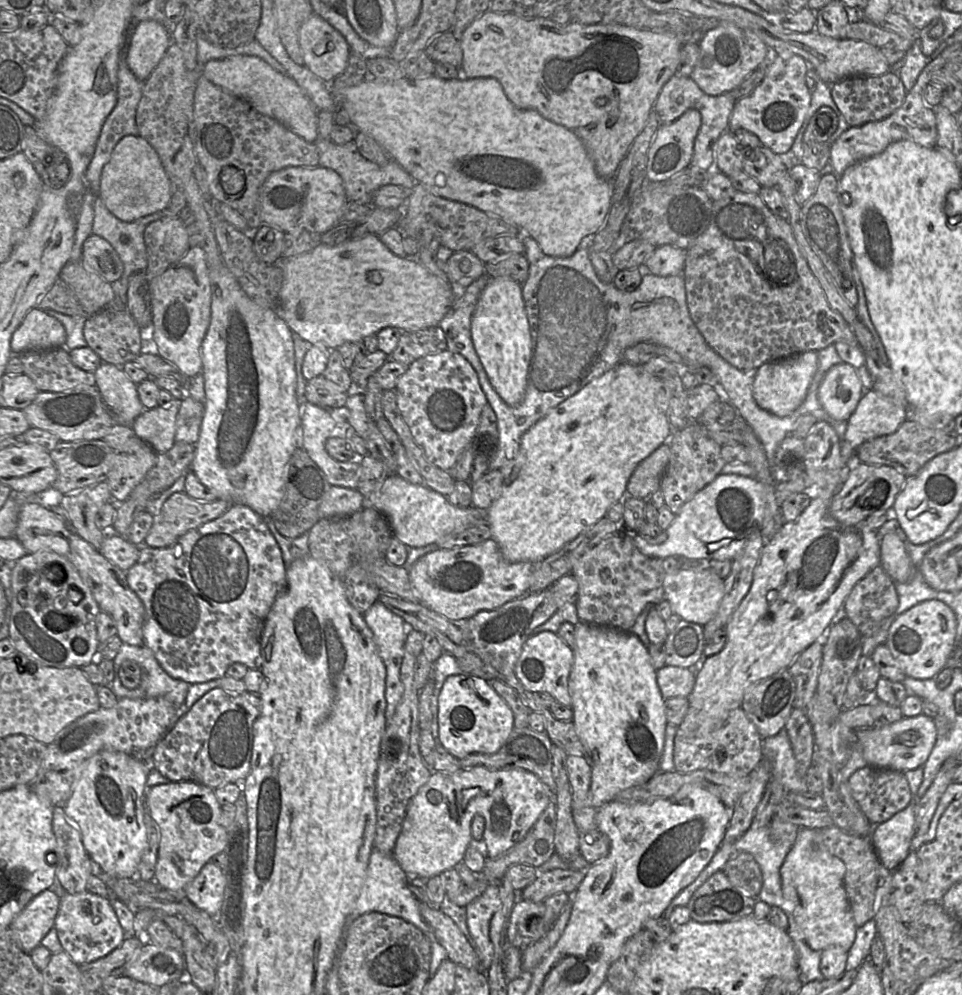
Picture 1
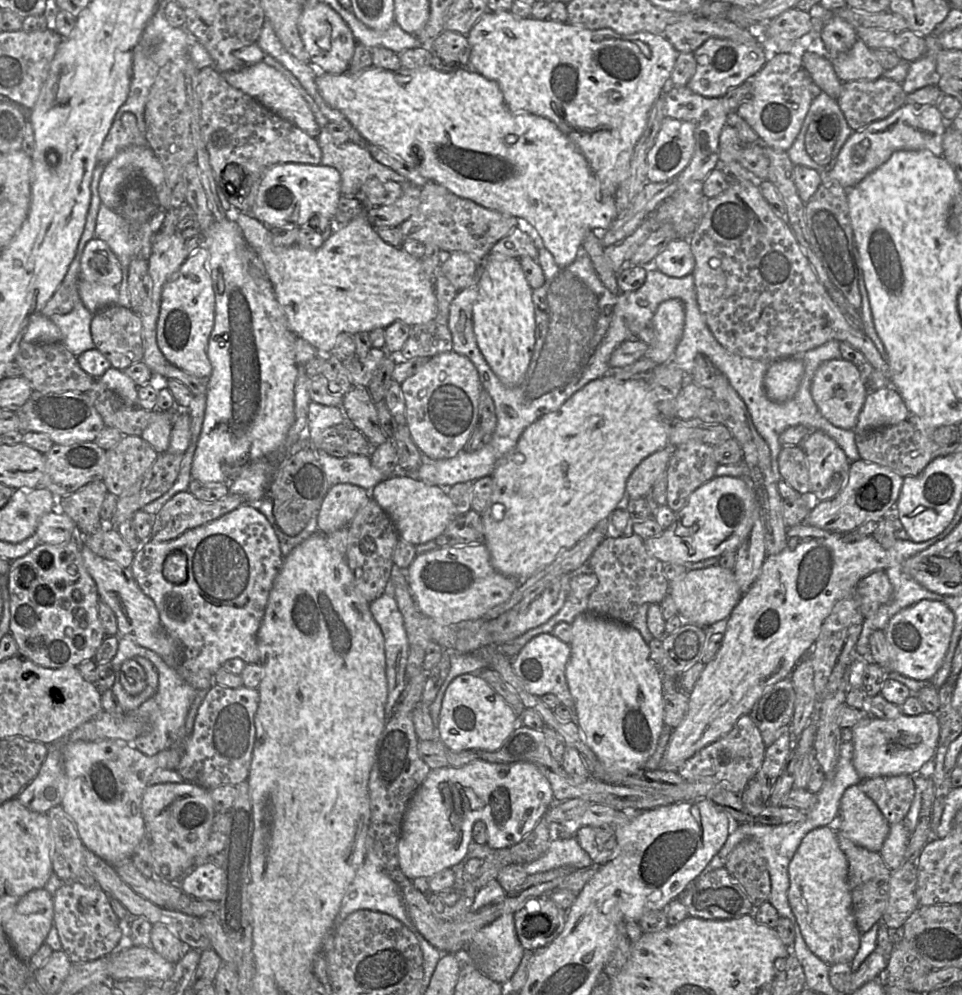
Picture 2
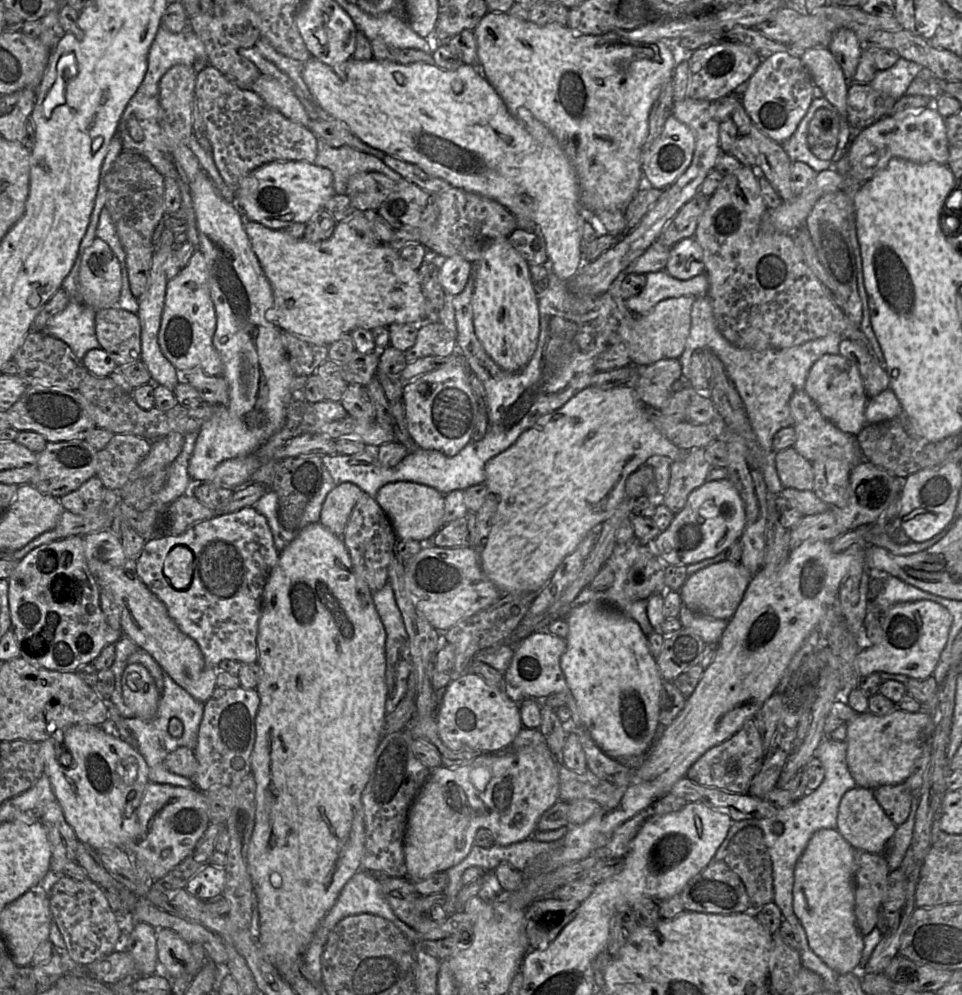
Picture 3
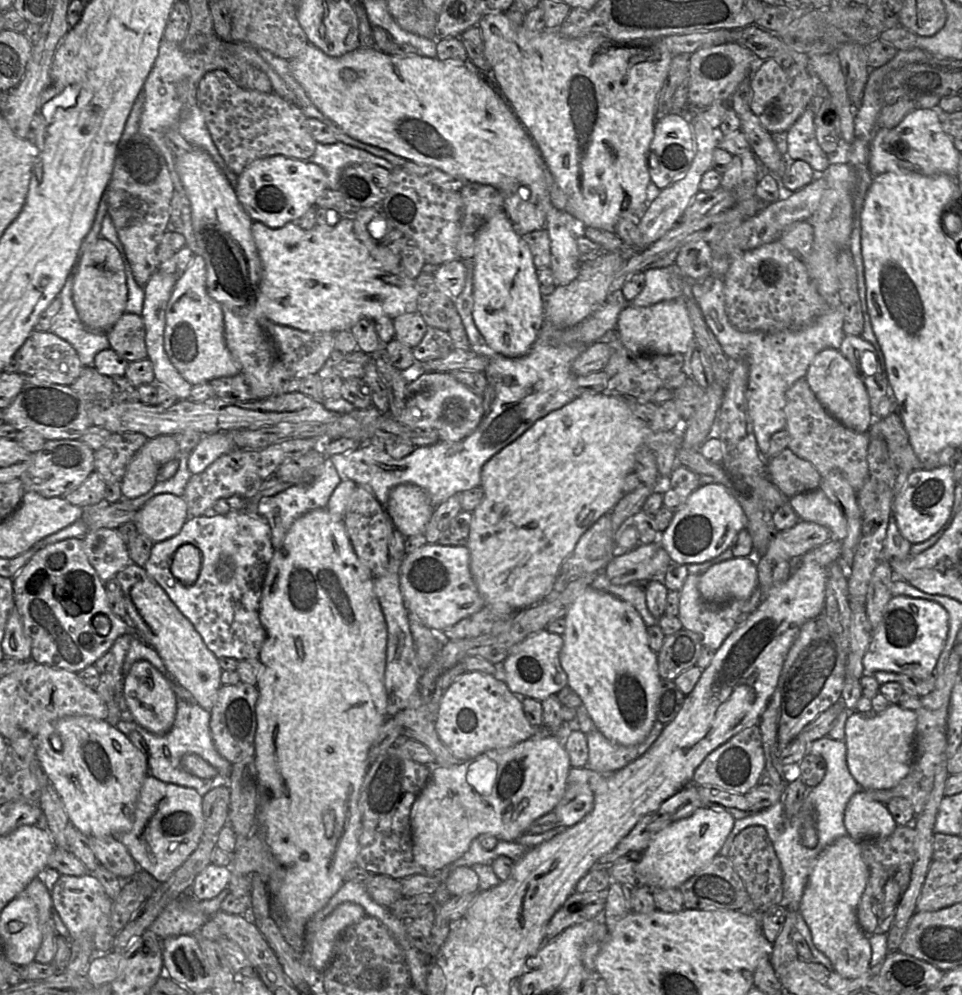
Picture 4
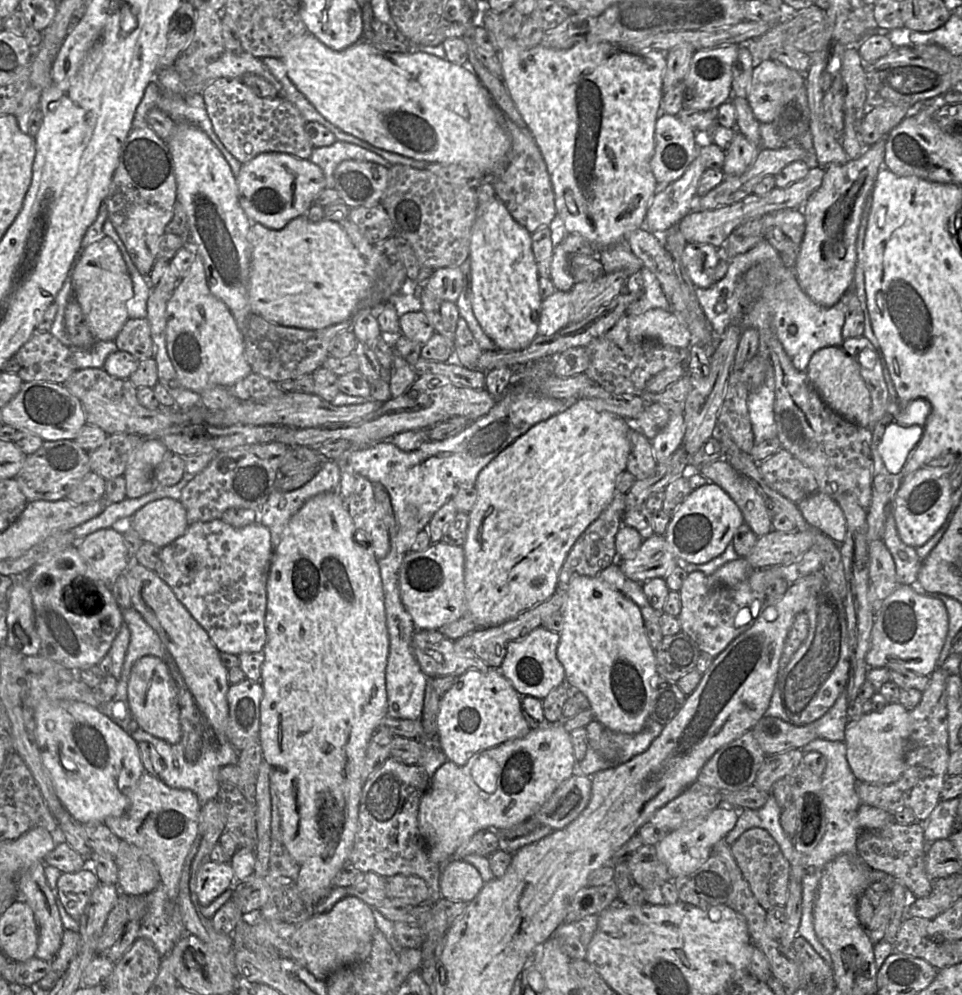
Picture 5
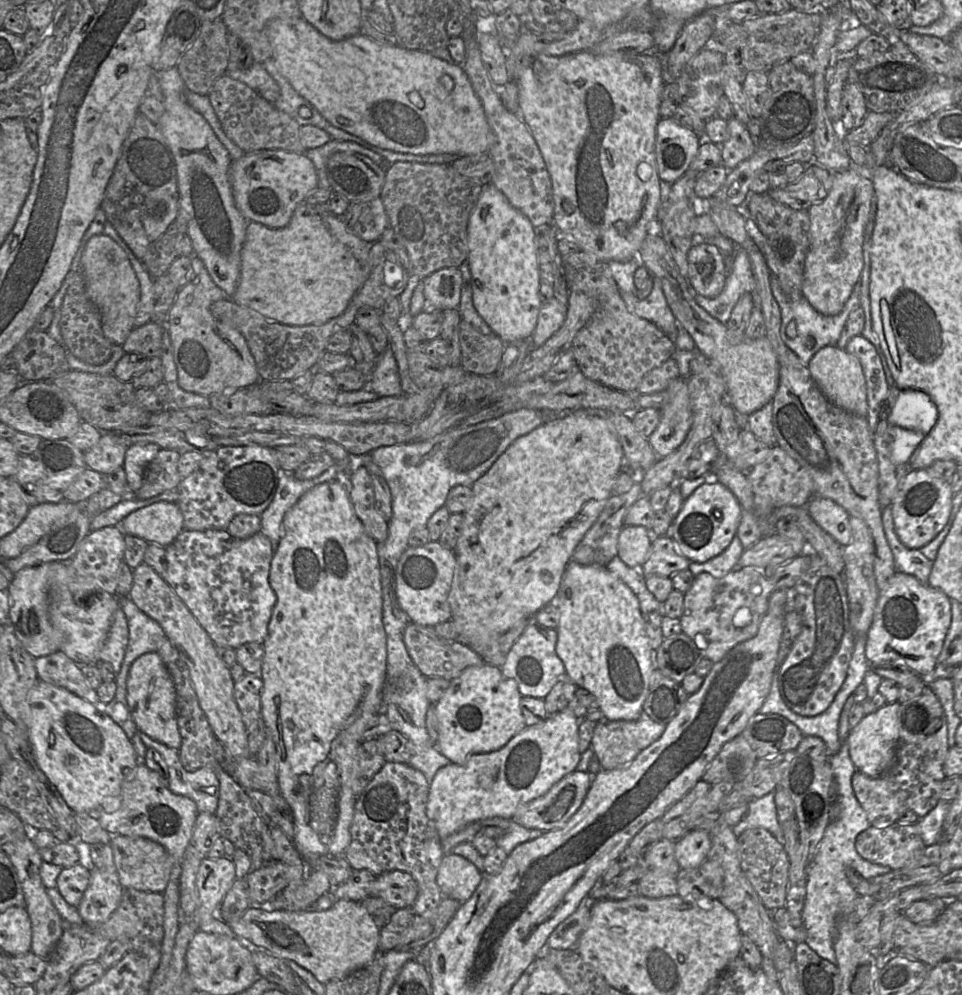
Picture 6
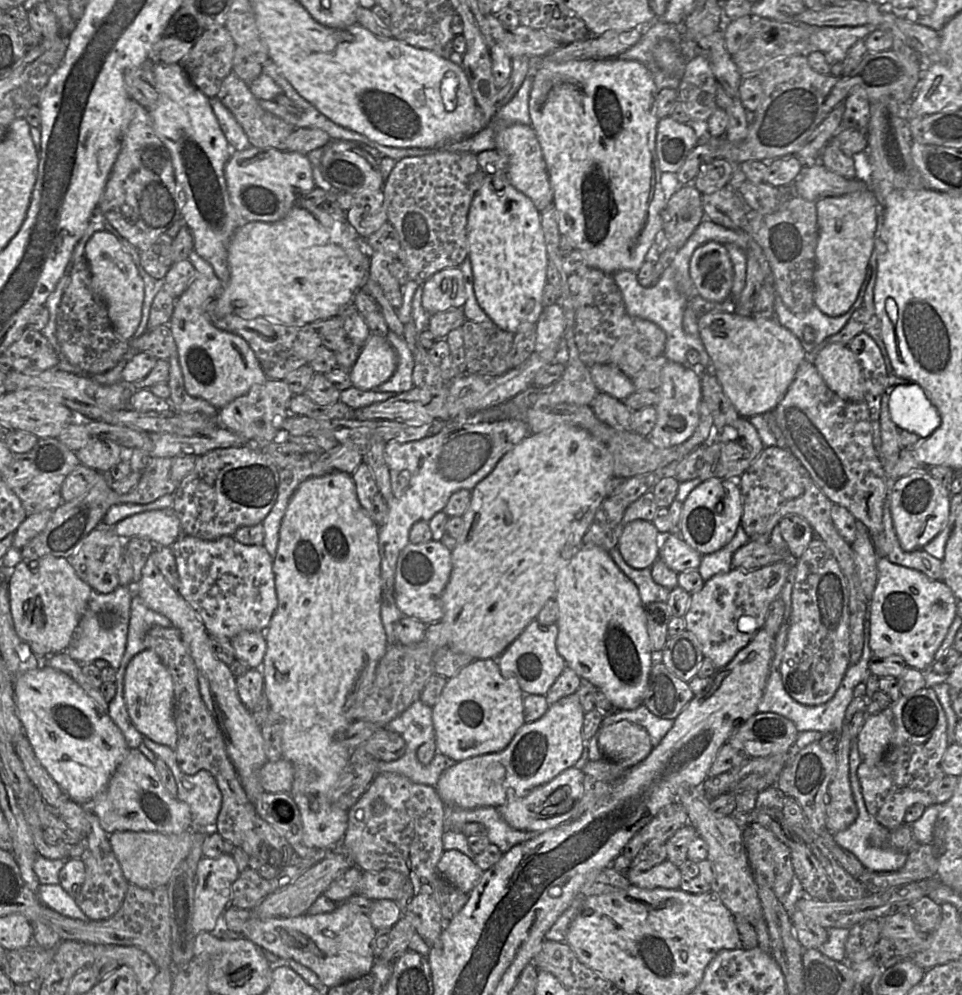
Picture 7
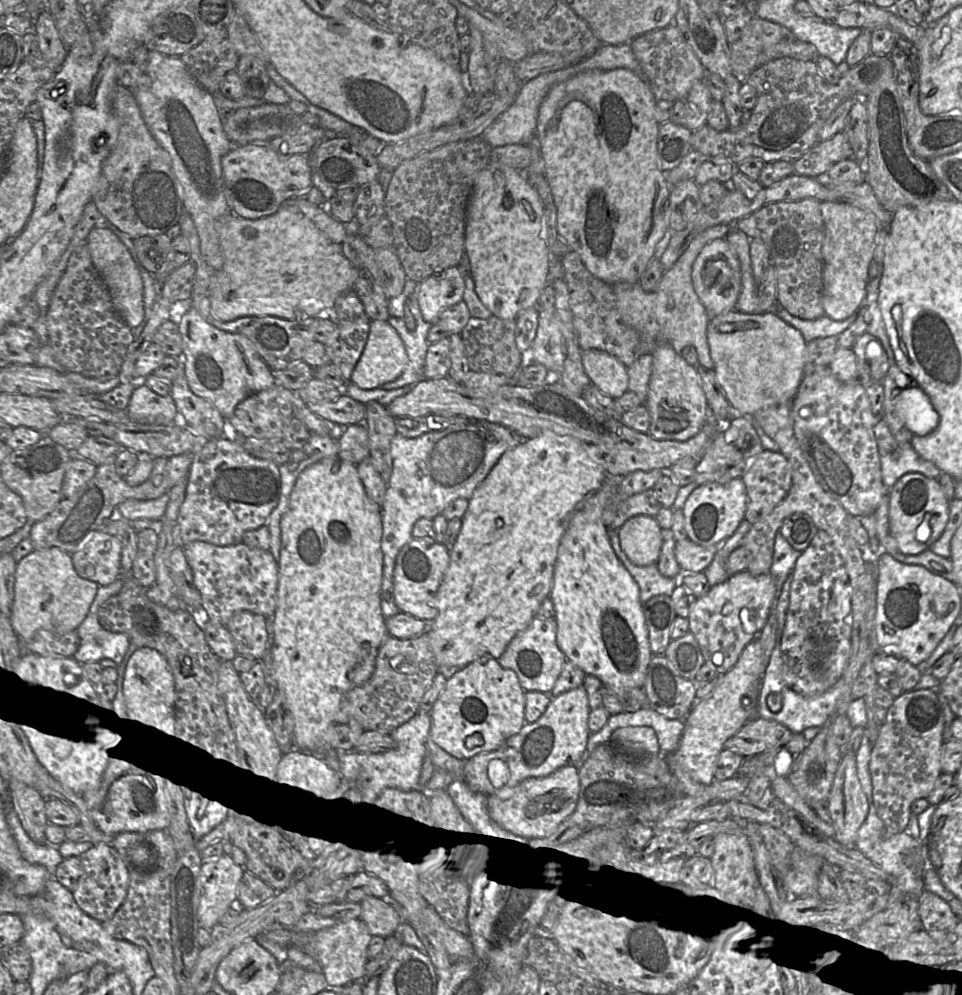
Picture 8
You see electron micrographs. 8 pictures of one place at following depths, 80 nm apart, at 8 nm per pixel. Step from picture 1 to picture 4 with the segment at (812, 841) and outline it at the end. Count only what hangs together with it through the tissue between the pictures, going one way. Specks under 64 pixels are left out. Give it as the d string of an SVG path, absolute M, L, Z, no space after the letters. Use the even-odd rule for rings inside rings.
M849 836L839 837L818 855L810 871L799 906L799 912L809 928L815 947L830 960L832 969L846 979L863 977L872 971L869 936L863 932L857 919L857 906L868 875L868 867L862 857L859 842Z

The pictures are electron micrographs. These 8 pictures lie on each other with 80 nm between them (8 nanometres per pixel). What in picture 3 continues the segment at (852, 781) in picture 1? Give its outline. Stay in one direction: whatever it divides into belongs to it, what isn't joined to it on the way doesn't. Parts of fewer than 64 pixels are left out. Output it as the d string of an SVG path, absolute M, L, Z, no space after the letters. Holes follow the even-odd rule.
M905 783L879 786L873 790L873 794L896 826L907 820L911 810L912 795Z

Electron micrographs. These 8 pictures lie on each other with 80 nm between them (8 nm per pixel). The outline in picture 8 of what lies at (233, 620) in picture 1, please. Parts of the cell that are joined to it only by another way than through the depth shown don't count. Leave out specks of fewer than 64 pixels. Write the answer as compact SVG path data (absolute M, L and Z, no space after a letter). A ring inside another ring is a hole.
M194 541L183 546L184 555L193 573L194 586L201 594L201 612L212 623L226 626L229 619L239 611L250 611L268 618L275 613L278 587L277 562L269 550L250 548L244 543L216 546Z

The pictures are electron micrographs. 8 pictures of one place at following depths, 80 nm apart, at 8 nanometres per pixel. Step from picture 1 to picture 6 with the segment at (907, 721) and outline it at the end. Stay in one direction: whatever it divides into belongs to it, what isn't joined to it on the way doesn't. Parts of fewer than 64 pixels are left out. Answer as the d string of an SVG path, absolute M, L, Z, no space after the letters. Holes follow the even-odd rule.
M887 703L872 714L865 715L847 737L849 755L856 770L869 777L879 777L893 767L896 762L896 748L899 738L900 703Z

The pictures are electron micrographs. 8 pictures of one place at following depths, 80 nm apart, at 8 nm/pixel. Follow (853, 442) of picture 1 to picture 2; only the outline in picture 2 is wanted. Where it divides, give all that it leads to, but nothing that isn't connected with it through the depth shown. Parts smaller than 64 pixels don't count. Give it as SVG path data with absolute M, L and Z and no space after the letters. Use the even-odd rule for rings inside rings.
M887 386L868 392L854 431L859 433L893 426L908 418L909 410L902 397L895 388Z

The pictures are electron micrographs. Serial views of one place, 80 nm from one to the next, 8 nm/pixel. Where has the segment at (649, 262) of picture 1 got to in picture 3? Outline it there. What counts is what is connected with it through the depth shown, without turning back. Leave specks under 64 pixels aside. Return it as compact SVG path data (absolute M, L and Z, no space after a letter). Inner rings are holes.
M694 237L685 238L670 248L665 271L679 280L691 279L705 273L703 250Z

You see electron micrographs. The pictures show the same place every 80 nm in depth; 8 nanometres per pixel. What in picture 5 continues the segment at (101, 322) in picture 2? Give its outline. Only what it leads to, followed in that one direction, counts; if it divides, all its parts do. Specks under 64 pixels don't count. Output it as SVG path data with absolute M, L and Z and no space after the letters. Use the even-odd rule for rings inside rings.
M129 318L114 340L118 350L126 351L139 360L153 358L155 345L147 318Z

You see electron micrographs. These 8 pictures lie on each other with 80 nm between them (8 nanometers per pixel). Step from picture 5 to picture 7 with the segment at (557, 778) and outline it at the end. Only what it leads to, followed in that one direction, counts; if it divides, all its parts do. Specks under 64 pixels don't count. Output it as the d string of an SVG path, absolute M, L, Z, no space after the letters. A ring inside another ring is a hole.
M576 693L550 705L546 713L534 722L524 723L510 743L501 751L467 758L446 769L435 787L445 807L472 809L483 806L500 807L525 796L533 788L545 784L558 774L573 767L582 755L585 712Z

